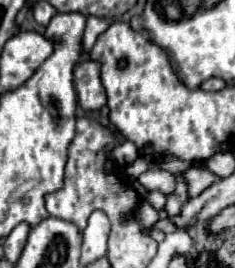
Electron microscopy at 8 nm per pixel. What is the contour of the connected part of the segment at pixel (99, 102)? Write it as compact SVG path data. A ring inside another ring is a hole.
M92 59L82 61L74 69L74 85L78 95L78 105L84 111L98 111L106 105L106 93L100 81L100 65Z

